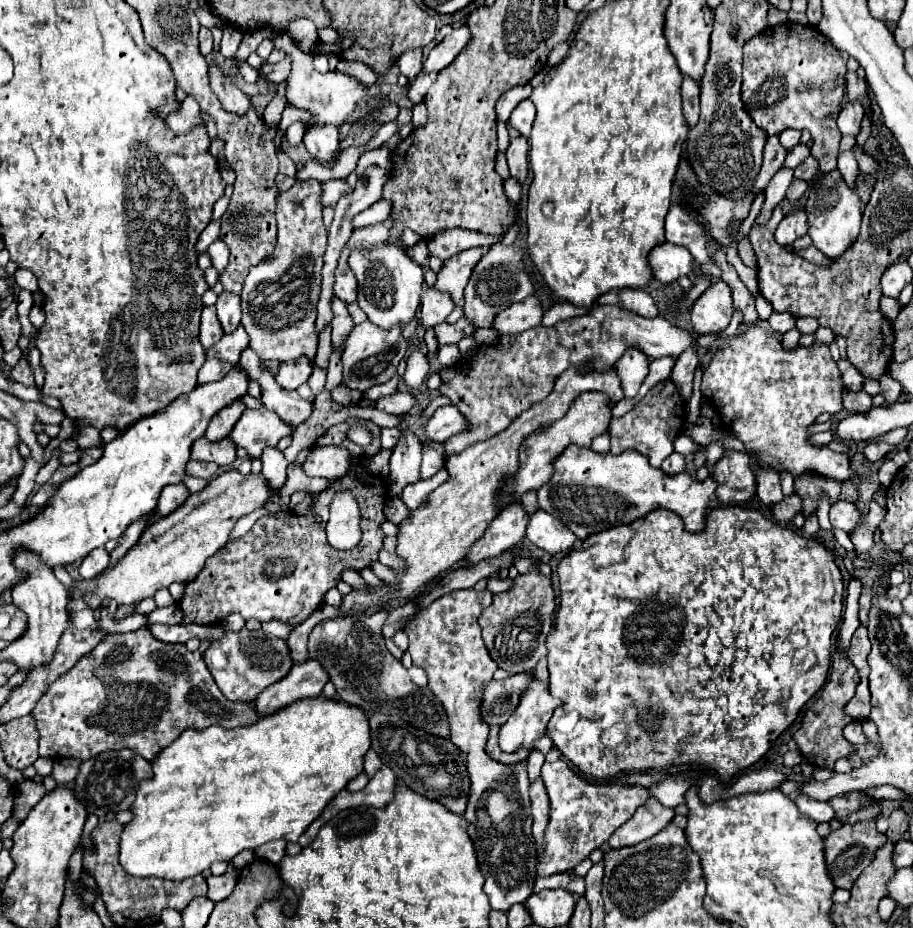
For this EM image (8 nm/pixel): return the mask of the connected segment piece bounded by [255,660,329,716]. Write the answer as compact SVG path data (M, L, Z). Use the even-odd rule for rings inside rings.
M317 660L295 664L289 676L271 684L271 688L265 688L265 692L261 692L255 698L255 710L259 716L267 716L295 700L321 696L321 690L327 684L327 680L329 676L321 668L321 664L317 664Z

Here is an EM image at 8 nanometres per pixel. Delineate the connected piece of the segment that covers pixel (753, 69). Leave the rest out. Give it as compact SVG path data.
M777 24L763 30L759 36L751 38L743 46L743 102L751 118L759 128L763 128L769 136L781 134L787 128L809 130L813 136L813 158L819 160L821 172L831 172L837 168L839 156L839 140L841 132L835 124L835 116L839 116L839 108L845 96L845 62L847 52L837 50L817 28L809 24Z

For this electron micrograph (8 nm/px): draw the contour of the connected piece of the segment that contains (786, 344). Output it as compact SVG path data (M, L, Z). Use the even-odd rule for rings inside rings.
M794 327L789 332L783 335L782 345L786 350L792 350L799 345L800 332L797 327Z

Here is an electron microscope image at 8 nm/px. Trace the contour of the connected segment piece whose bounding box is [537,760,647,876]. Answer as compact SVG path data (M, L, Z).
M565 760L553 764L543 764L541 778L547 786L551 810L549 824L545 828L545 850L537 864L539 876L551 876L561 872L571 872L579 862L589 858L589 854L601 848L611 832L615 832L633 812L647 802L647 790L643 786L607 786L607 784L589 784L577 776Z

